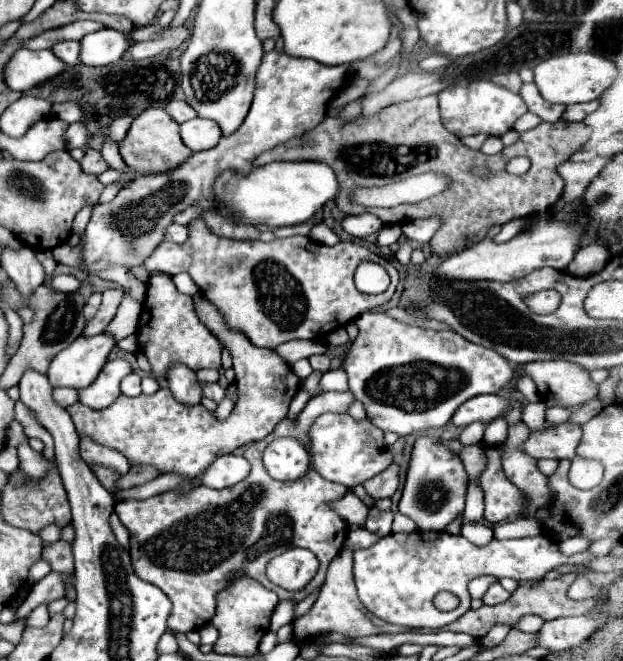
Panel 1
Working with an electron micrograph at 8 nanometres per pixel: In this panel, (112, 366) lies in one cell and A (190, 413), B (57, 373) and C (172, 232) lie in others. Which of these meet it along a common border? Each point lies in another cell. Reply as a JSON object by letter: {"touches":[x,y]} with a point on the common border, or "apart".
{"A":{"touches":[100,408]},"B":{"touches":[95,377]},"C":"apart"}

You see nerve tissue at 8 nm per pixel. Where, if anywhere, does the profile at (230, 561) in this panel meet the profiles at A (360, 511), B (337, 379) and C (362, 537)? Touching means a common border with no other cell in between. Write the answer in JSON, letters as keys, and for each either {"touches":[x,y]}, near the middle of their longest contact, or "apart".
{"A":{"touches":[337,511]},"B":{"touches":[334,391]},"C":{"touches":[345,537]}}

